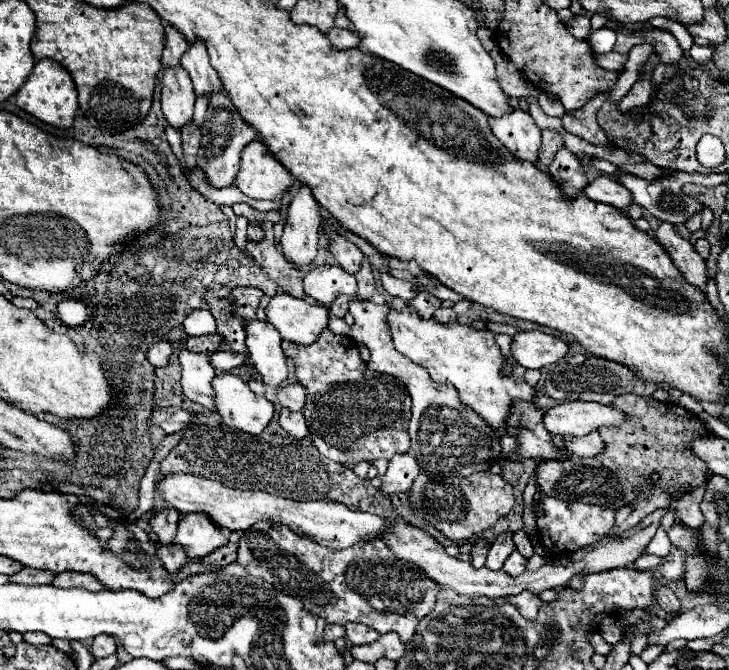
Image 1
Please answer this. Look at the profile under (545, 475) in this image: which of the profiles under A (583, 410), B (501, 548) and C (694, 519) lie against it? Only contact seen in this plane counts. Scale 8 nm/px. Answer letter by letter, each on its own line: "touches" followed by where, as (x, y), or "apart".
A: touches (617, 411)
B: apart
C: touches (695, 487)

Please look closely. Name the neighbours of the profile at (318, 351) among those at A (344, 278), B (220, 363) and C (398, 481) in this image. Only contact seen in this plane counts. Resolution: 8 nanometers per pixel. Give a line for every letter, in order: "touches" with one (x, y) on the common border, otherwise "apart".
A: apart
B: apart
C: touches (398, 453)

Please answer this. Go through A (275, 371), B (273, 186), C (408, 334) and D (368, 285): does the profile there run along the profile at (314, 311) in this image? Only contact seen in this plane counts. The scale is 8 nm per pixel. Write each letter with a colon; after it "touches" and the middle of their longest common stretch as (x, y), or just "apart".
A: touches (275, 328)
B: apart
C: apart
D: apart

